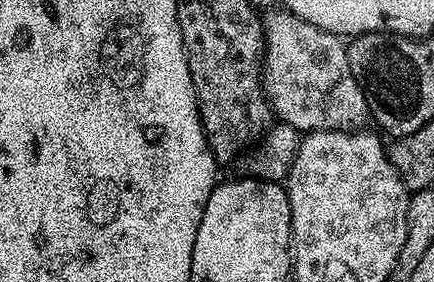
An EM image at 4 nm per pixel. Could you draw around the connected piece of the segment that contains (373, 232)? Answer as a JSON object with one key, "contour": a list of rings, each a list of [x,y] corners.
{"contour":[[[321,128],[310,133],[295,149],[293,160],[288,166],[288,182],[284,184],[291,206],[292,260],[392,260],[392,244],[402,244],[406,238],[406,184],[387,158],[384,142],[369,130],[330,131]]]}

